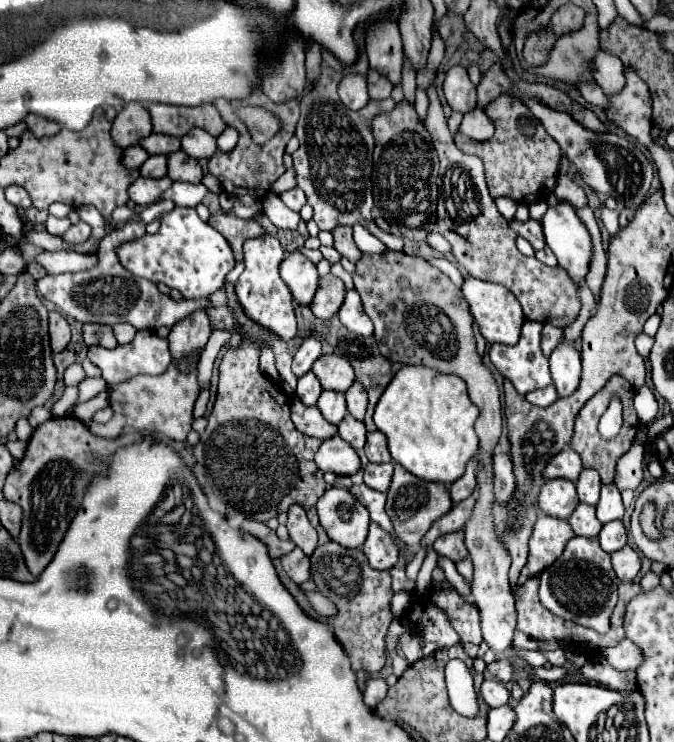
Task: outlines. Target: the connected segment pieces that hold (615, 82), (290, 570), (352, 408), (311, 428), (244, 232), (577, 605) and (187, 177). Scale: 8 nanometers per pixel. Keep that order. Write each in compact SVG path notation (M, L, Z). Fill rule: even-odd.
M598 49L596 57L592 59L592 77L606 95L620 91L624 87L622 61L616 55L610 55L606 49Z
M294 549L290 555L282 557L282 565L284 565L284 571L298 583L306 583L310 581L310 557L306 557L302 553L302 549Z
M354 383L344 395L346 395L346 403L348 403L348 413L354 415L356 419L364 419L366 405L368 405L368 397L366 397L364 387L360 383Z
M296 397L290 403L290 413L292 413L292 423L296 425L296 429L308 437L316 437L316 439L330 439L336 435L336 427L328 421L324 421L322 413L318 411L318 407L306 407L300 405L300 401L296 401Z
M212 215L208 219L208 223L226 237L226 241L230 241L230 247L234 251L234 259L236 263L242 261L242 245L246 239L252 237L260 237L266 231L256 223L256 221L246 221L246 219L238 219L238 217L230 217L230 215Z
M572 537L562 557L540 575L540 601L554 615L590 627L598 633L610 629L610 615L618 601L618 577L612 569L610 555L600 547L598 539Z
M176 151L168 155L168 177L172 177L174 181L200 183L202 167L194 157L188 157L184 151Z

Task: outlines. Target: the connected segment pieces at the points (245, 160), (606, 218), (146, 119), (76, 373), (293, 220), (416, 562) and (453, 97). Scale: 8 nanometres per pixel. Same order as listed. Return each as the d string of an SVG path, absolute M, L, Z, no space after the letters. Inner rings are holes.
M254 87L252 93L250 93L250 97L246 97L246 105L262 105L264 109L272 111L274 115L278 115L280 121L284 123L284 127L282 127L282 131L280 131L278 135L274 135L268 143L256 145L254 141L250 141L248 129L246 129L244 125L238 125L238 117L234 115L234 109L238 109L238 107L242 107L242 105L232 105L230 101L224 101L224 99L214 101L214 107L218 109L220 117L224 117L226 125L238 129L240 139L238 139L238 145L236 145L232 151L228 151L228 153L216 151L214 157L212 157L210 163L208 163L208 169L210 169L210 173L212 173L214 177L220 179L222 189L224 189L228 195L234 195L234 197L242 197L246 191L258 191L258 189L262 189L262 193L266 193L266 191L270 189L270 185L286 171L286 167L284 167L284 163L282 163L282 155L284 155L286 143L288 143L290 137L294 135L294 127L296 127L296 121L298 121L298 115L300 115L298 99L292 99L292 101L286 101L284 105L280 105L280 103L270 101L258 87Z
M602 207L602 209L600 209L600 215L602 215L602 221L604 221L608 233L616 233L616 229L620 227L620 225L618 225L618 211L612 211L612 209L608 209L608 207Z
M142 103L126 105L112 121L112 139L122 149L136 145L140 139L148 137L150 133L152 133L150 113ZM122 141L126 141L126 143L122 143Z
M72 363L72 365L66 369L66 373L64 373L64 383L66 383L66 385L78 385L84 377L86 377L86 373L84 373L82 365L80 365L80 363Z
M268 191L262 205L264 205L264 215L266 215L276 227L280 227L280 229L290 229L290 231L294 231L294 229L298 227L300 215L294 213L294 211L290 211L276 193Z
M420 547L420 549L416 551L416 555L414 555L414 559L408 563L408 567L406 567L406 575L408 575L410 581L416 579L416 575L418 575L418 571L420 571L420 567L422 567L422 561L424 561L426 553L428 553L428 551L426 551L424 547Z
M456 65L446 71L444 97L448 105L460 113L468 113L476 107L476 87L468 79L468 73L464 67Z

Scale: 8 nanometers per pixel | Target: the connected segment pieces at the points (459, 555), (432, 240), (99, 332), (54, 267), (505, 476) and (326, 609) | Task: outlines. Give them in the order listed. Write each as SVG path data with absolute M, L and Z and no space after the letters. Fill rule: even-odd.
M454 531L454 533L446 533L442 537L438 537L434 541L434 551L442 557L448 557L452 561L460 561L464 557L468 557L468 549L464 545L464 531Z
M435 231L428 235L427 242L431 247L443 254L451 252L451 245L449 242L442 235Z
M86 323L82 327L84 331L84 343L86 345L102 345L106 349L112 349L116 347L116 337L112 333L112 327L108 325L96 325L96 323Z
M42 251L36 255L36 261L44 267L48 265L46 267L48 275L60 275L60 273L78 273L82 269L92 269L98 263L98 255L96 253L80 255L74 251L58 251L58 253Z
M494 455L494 489L500 505L508 505L516 493L516 475L508 455Z
M305 591L305 595L312 608L323 618L329 618L336 615L337 610L332 605L331 601L317 593L312 591Z

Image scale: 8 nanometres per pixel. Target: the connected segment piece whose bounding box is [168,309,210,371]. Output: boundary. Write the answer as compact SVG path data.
M202 309L192 313L192 317L178 321L172 327L168 335L170 353L182 371L188 371L188 363L184 361L184 357L194 351L202 351L204 345L208 343L208 337L210 337L210 321Z

